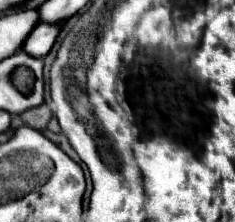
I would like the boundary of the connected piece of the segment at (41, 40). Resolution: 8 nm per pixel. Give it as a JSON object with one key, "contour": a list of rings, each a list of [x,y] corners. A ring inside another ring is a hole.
{"contour":[[[40,22],[26,38],[22,50],[26,50],[26,54],[30,56],[46,56],[54,46],[60,30],[62,30],[62,22],[56,22],[56,24]]]}

